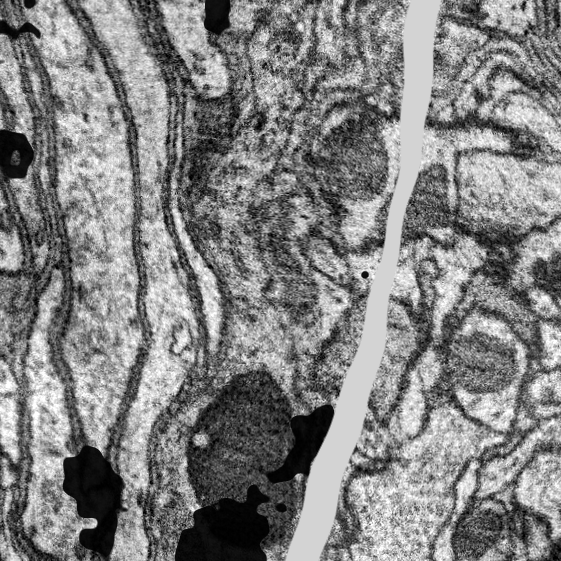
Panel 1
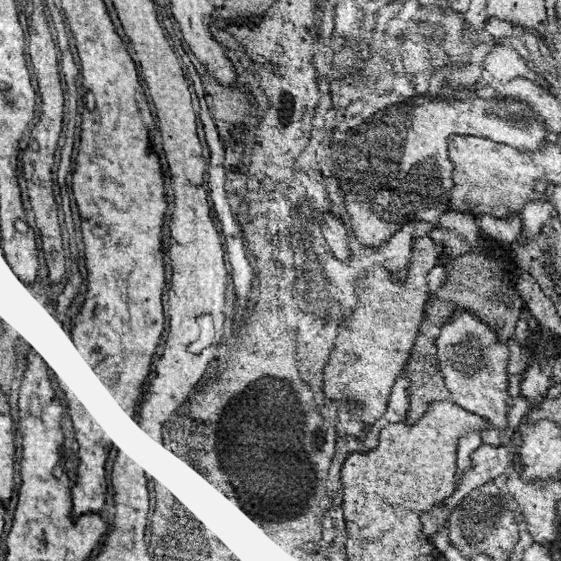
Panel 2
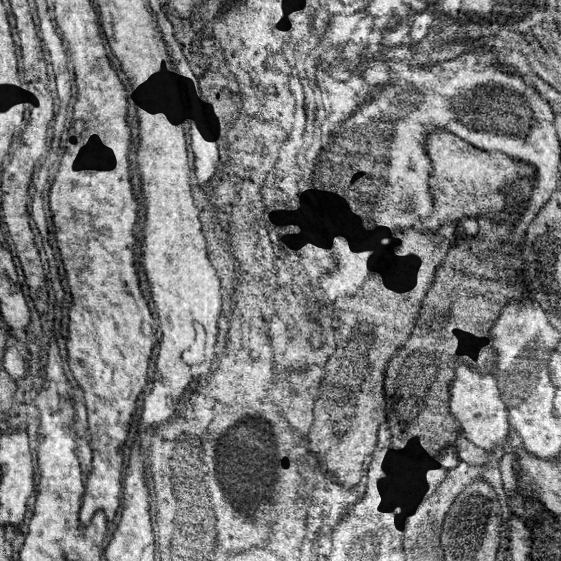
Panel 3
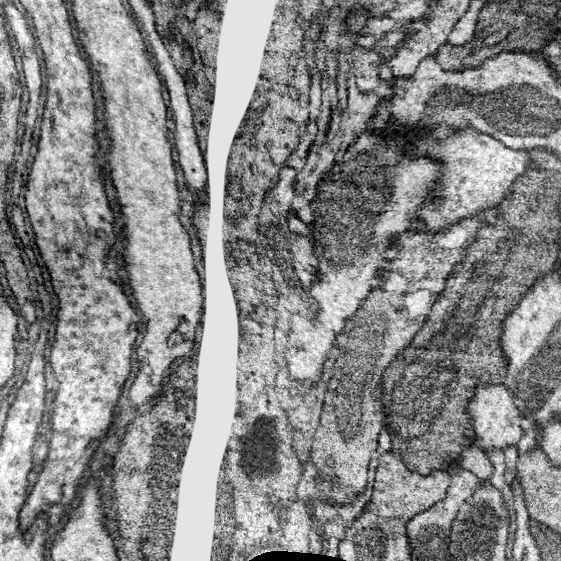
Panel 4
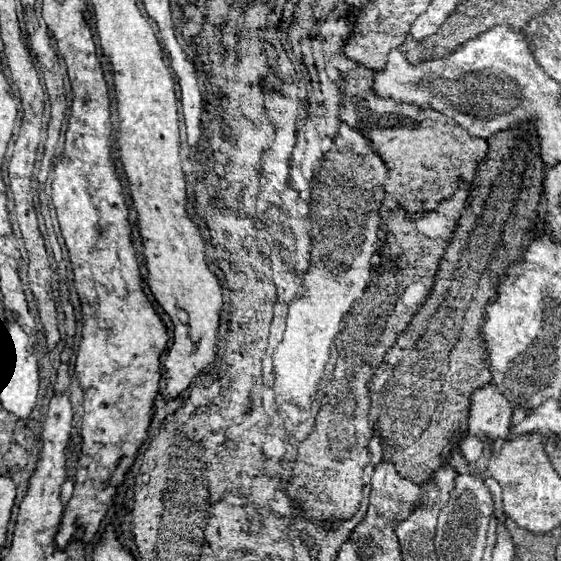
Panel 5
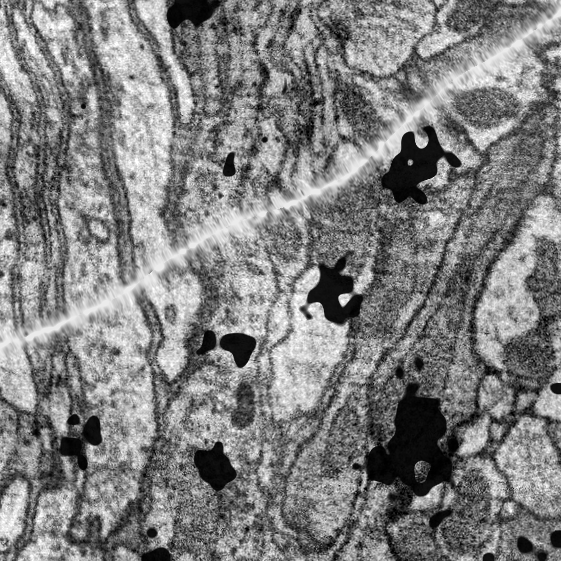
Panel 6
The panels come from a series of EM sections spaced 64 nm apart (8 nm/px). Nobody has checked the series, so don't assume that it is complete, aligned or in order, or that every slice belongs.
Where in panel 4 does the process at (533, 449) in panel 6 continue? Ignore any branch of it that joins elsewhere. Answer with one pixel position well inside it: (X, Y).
(555, 496)

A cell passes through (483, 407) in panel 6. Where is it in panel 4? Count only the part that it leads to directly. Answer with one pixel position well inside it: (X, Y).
(497, 419)

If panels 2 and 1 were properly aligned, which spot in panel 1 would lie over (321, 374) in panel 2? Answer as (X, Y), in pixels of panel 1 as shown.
(301, 377)

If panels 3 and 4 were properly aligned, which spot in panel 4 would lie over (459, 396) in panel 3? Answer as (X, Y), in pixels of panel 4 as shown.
(472, 400)

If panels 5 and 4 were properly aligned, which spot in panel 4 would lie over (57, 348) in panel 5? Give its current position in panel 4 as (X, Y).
(34, 336)

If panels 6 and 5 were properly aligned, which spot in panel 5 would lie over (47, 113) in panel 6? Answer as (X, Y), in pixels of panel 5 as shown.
(50, 110)

